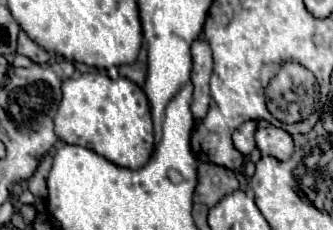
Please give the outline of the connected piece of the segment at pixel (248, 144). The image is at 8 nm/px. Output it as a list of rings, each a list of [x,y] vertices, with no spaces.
[[[250,120],[250,122],[244,122],[244,124],[234,132],[234,136],[232,136],[234,146],[236,146],[242,154],[250,154],[250,152],[256,148],[256,144],[254,144],[256,126],[258,126],[258,122]]]

